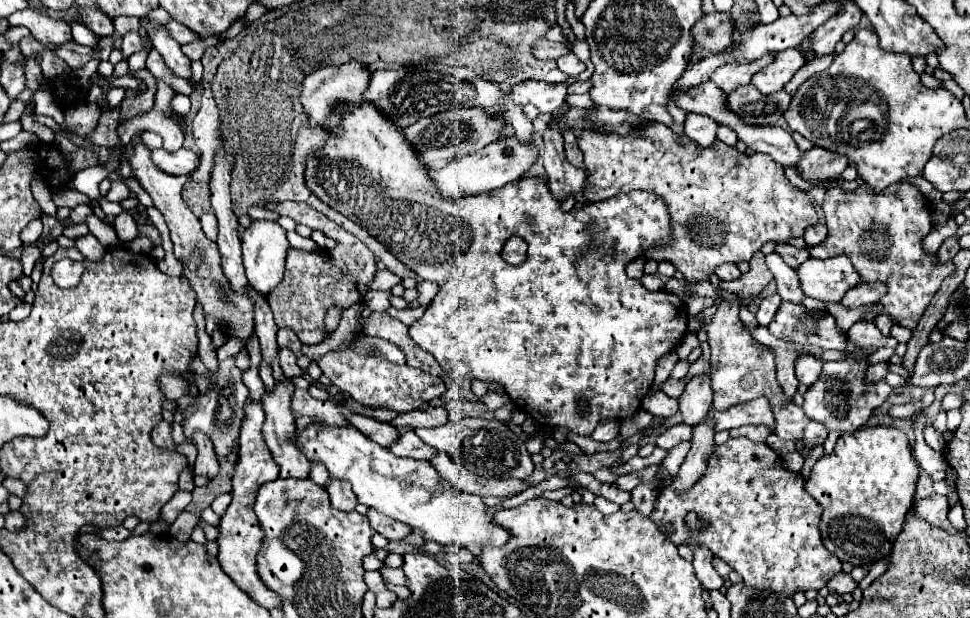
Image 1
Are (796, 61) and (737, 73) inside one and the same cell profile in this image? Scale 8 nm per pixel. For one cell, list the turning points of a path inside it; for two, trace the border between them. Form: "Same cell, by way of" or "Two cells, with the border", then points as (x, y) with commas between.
Two cells, with the border (750, 83), (751, 78), (757, 72), (760, 72), (763, 68), (765, 68), (765, 66), (768, 66), (776, 58), (776, 53)

